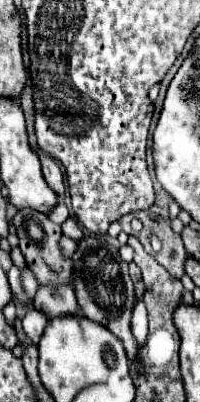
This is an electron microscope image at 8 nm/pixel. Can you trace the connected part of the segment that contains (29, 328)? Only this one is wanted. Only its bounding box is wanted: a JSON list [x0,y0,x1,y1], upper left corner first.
[23,310,47,344]

